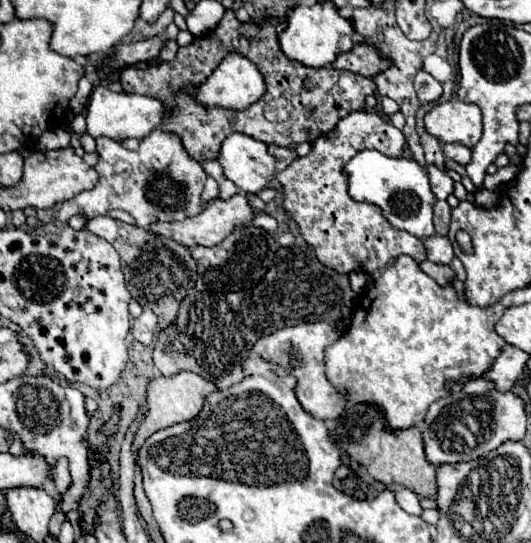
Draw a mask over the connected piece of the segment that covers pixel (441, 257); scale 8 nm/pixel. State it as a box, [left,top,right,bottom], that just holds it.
[424,234,454,264]

